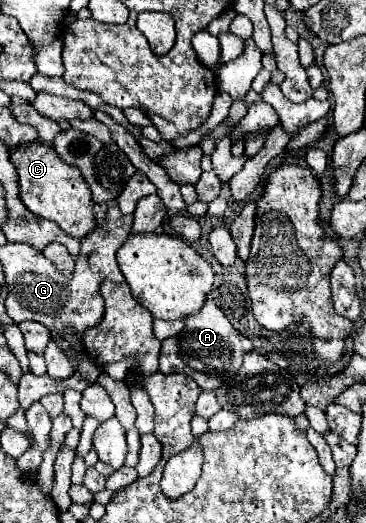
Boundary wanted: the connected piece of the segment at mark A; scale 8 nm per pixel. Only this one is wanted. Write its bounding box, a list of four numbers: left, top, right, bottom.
[159,299,253,391]

